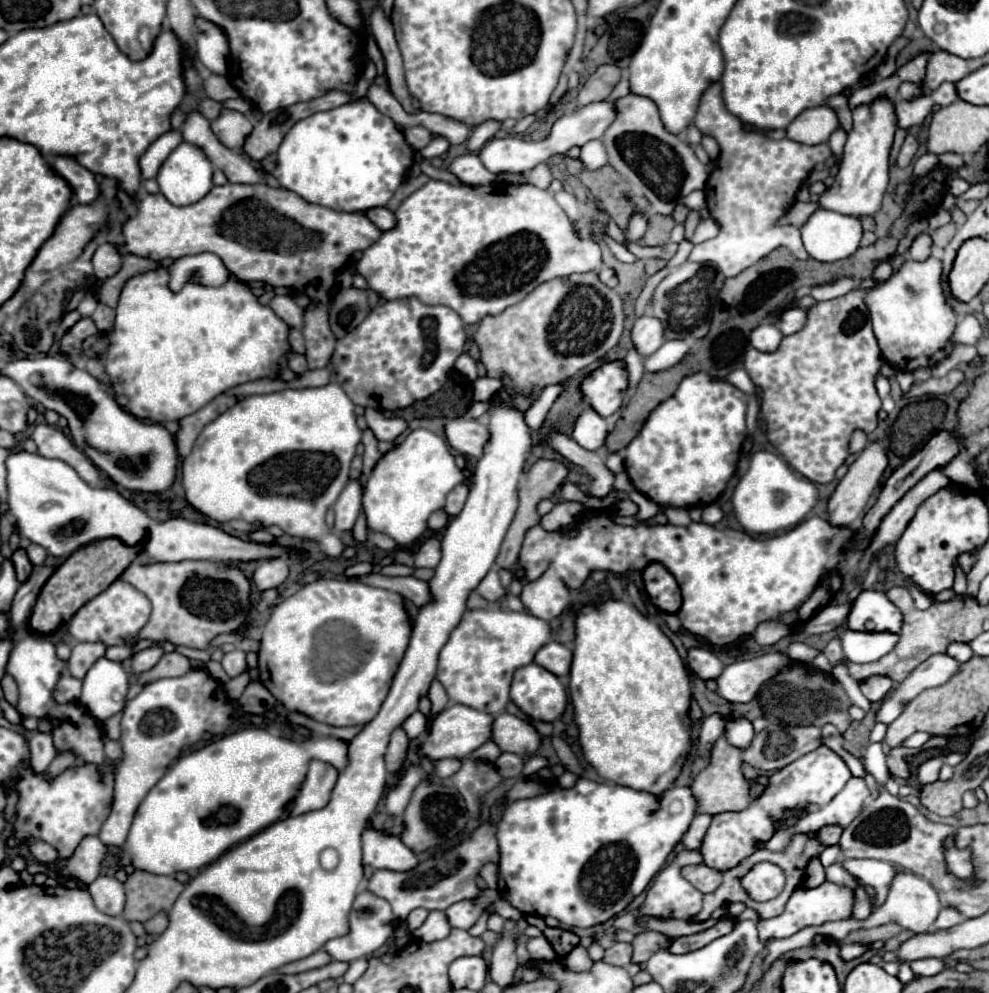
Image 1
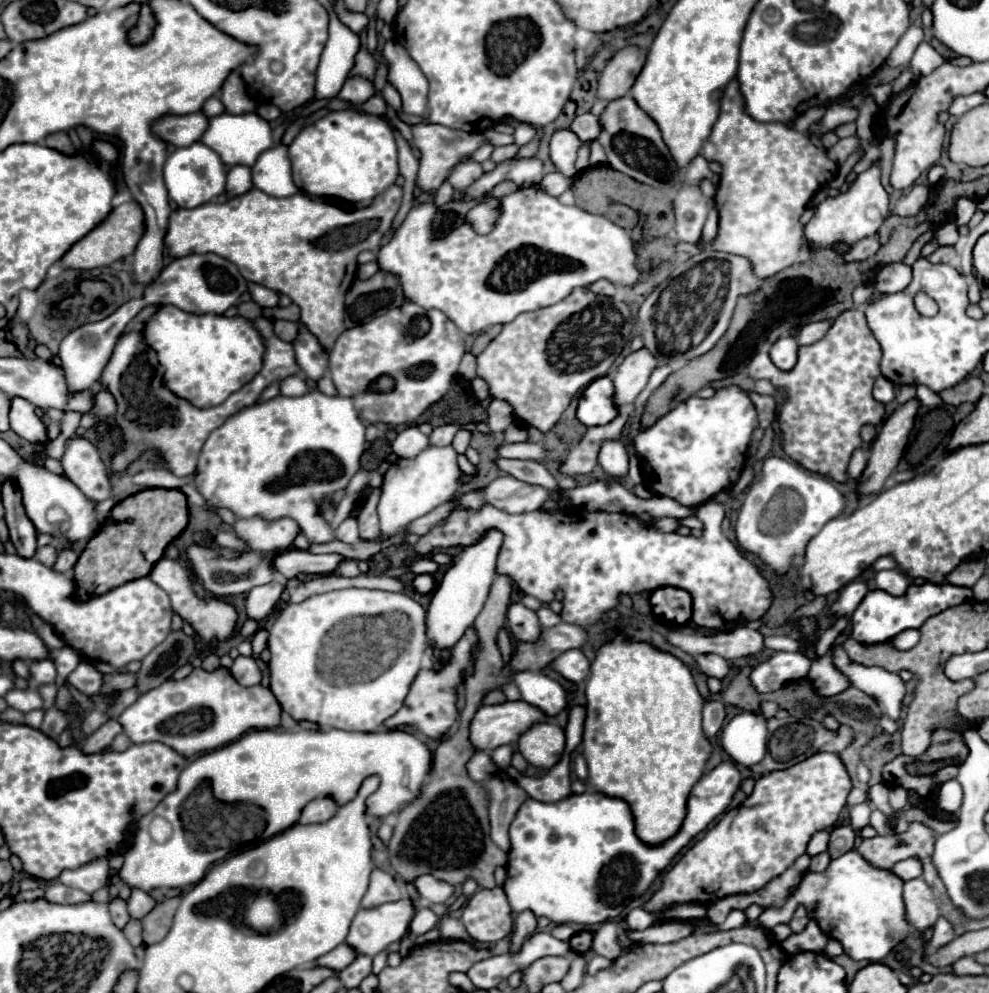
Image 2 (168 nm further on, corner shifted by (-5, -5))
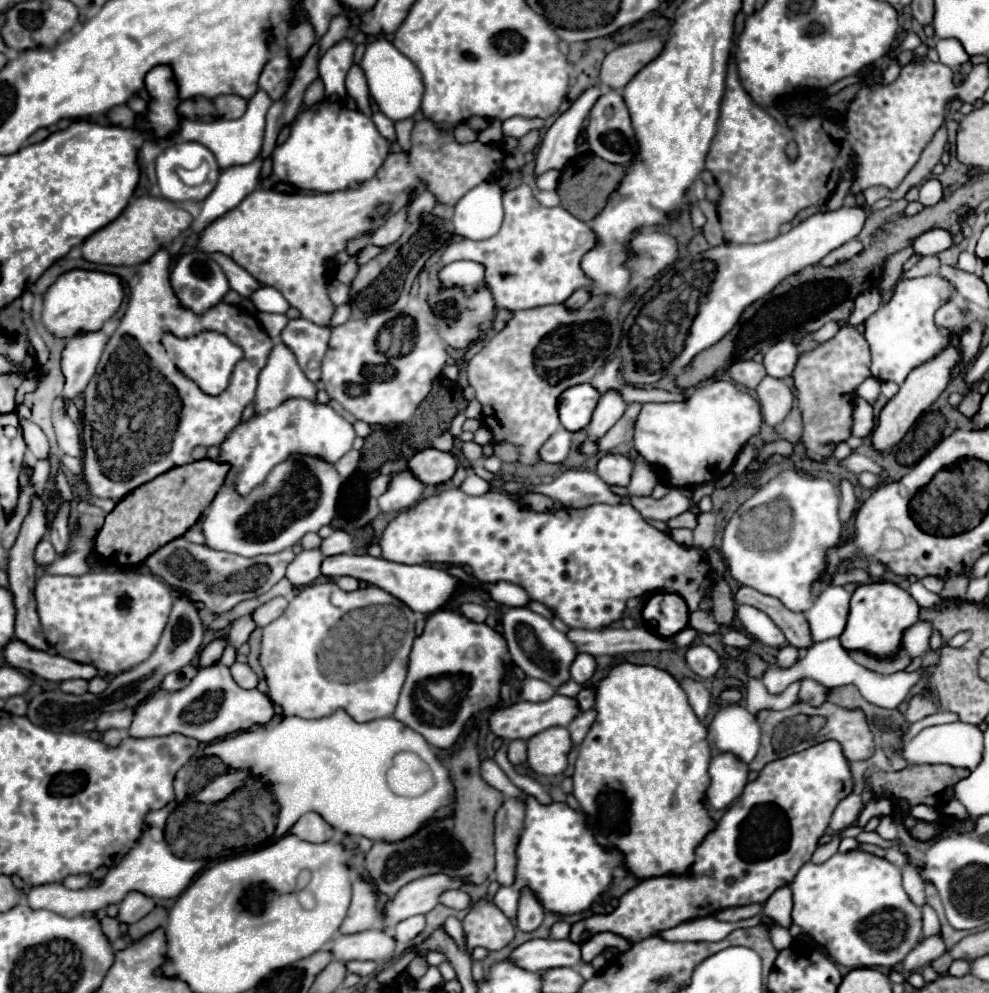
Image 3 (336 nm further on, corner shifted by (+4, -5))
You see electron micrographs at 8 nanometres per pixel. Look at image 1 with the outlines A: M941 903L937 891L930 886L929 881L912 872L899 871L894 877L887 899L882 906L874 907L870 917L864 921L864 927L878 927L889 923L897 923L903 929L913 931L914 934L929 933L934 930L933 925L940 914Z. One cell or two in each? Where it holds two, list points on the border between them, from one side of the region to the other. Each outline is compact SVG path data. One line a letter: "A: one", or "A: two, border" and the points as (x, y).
A: one

